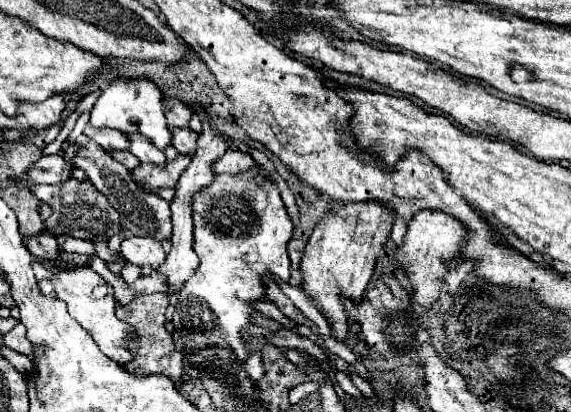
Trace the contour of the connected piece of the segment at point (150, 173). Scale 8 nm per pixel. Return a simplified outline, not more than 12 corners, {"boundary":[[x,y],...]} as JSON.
{"boundary":[[189,157],[141,163],[131,177],[147,193],[175,187]]}

